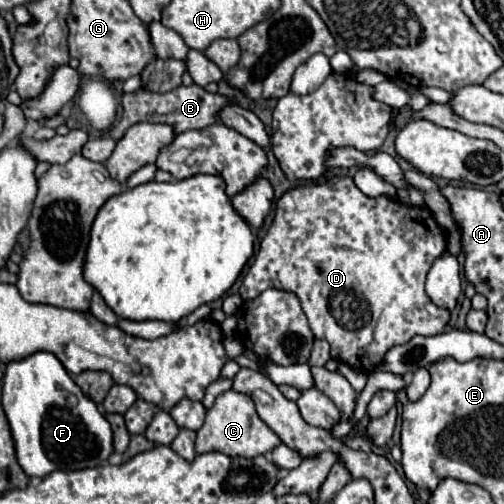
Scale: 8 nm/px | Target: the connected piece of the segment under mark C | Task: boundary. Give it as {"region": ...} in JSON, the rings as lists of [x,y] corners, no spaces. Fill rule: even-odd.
{"region":[[[229,389],[223,395],[219,395],[215,405],[207,411],[205,423],[197,431],[195,451],[197,453],[219,451],[219,453],[225,453],[229,457],[255,459],[257,455],[271,453],[279,443],[281,443],[281,439],[259,419],[255,405],[253,405],[253,399],[249,395],[243,395],[243,393]]]}

